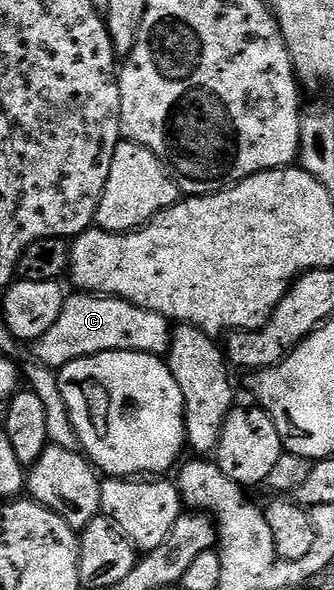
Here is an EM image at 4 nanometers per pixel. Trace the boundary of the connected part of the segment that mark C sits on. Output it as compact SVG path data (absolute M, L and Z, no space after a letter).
M67 294L62 300L60 317L44 337L33 340L33 358L45 367L60 369L77 359L92 357L109 351L135 351L165 356L170 350L171 320L160 313L140 309L111 295Z

